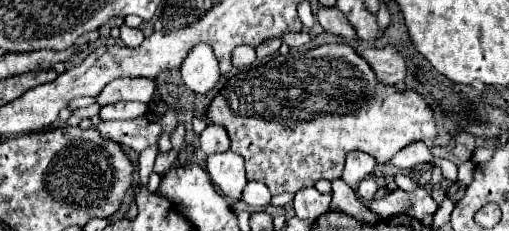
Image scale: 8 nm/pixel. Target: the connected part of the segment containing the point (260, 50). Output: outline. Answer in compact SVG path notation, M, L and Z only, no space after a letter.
M268 40L268 42L264 42L262 46L256 48L256 54L258 54L258 58L262 60L262 58L266 58L266 56L278 54L278 48L280 48L280 46L282 46L282 40Z

